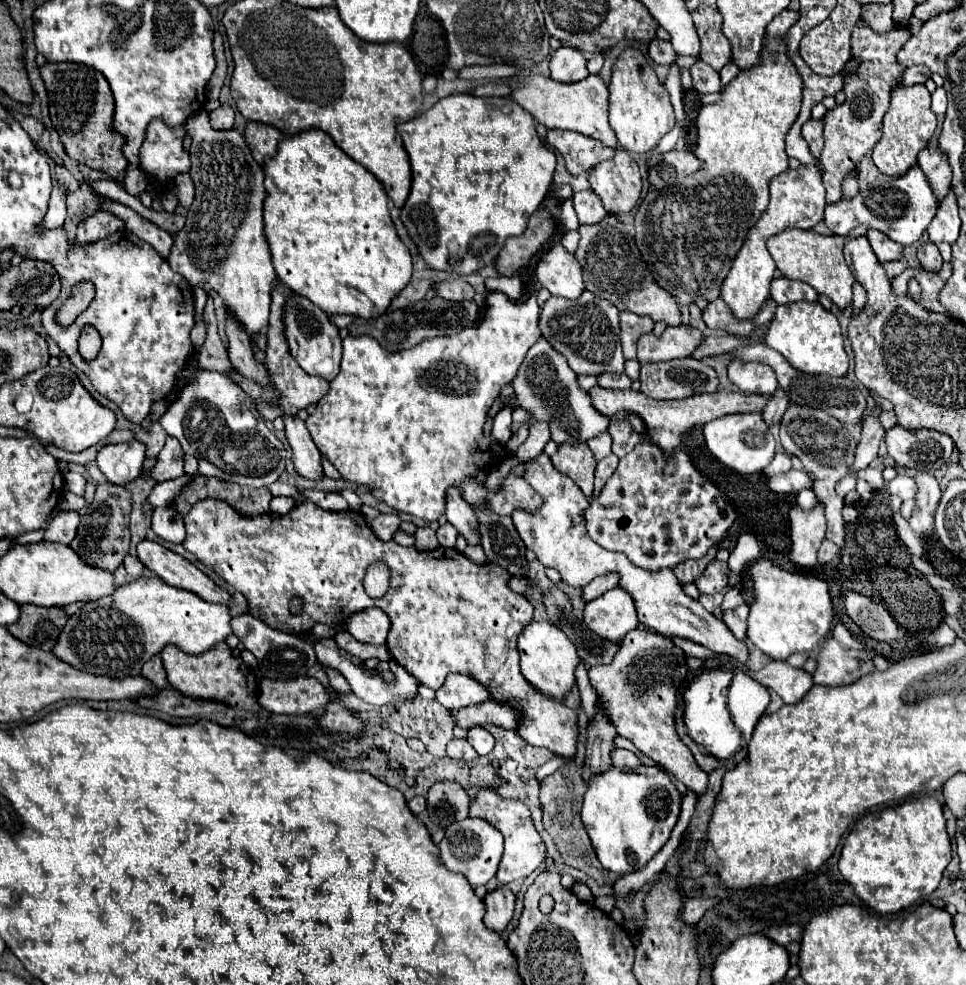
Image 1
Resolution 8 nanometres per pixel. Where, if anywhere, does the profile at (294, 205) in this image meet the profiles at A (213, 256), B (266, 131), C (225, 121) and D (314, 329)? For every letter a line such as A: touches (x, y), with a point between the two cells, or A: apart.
A: touches (264, 223)
B: touches (275, 152)
C: apart
D: touches (312, 302)

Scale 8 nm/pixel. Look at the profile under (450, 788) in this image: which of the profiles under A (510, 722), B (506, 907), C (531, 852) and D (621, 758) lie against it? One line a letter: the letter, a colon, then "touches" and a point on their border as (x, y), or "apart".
A: apart
B: apart
C: touches (468, 807)
D: apart

